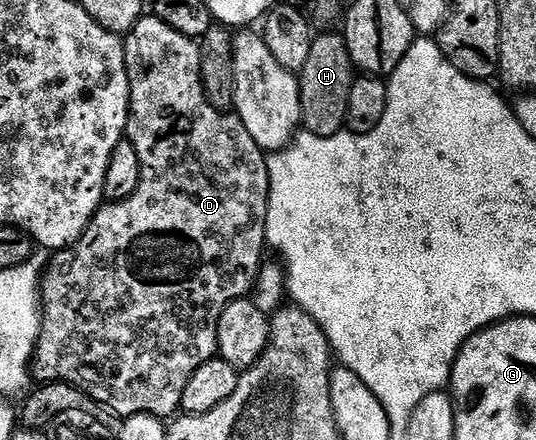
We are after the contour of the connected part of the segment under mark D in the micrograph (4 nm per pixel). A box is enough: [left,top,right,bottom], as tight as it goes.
[40,17,270,421]

